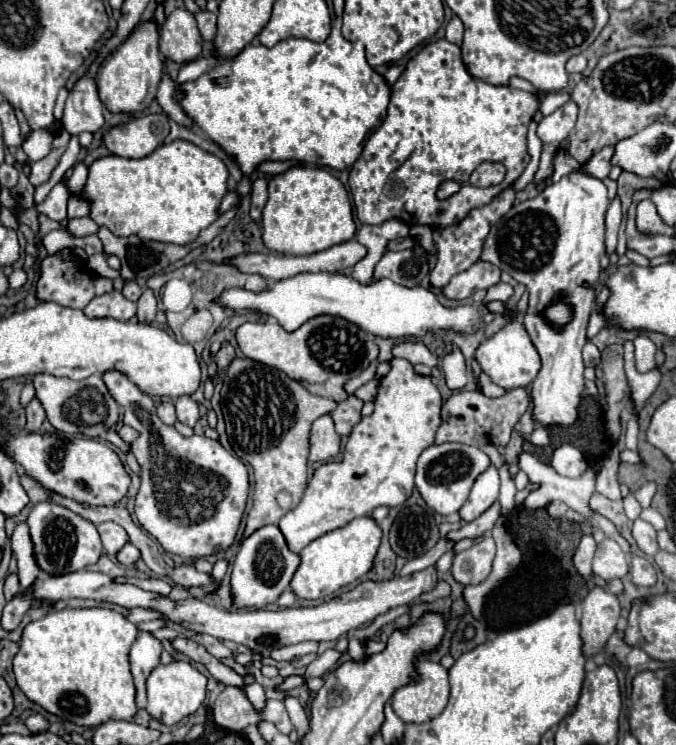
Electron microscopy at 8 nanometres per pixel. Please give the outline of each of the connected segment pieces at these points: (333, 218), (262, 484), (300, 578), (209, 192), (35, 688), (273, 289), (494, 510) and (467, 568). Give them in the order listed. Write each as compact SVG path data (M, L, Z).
M290 166L284 174L268 180L268 202L262 210L262 240L278 254L314 254L354 236L352 206L338 178L322 168Z
M236 358L222 382L222 414L226 420L226 434L230 440L232 450L238 454L242 462L248 462L254 470L256 488L254 488L254 504L246 520L246 534L252 534L264 524L276 524L288 510L296 508L306 484L308 484L308 432L312 422L318 416L324 416L336 408L336 400L322 398L310 394L300 382L288 378L284 372L262 366L260 362L254 362L250 358Z
M360 516L348 522L342 528L336 528L316 540L312 540L302 552L300 552L300 566L290 582L290 588L300 598L324 598L336 592L338 588L356 582L360 576L364 576L376 558L378 546L382 540L382 528L376 524L372 516Z
M174 140L138 160L114 154L94 160L80 198L90 202L90 218L116 236L136 234L184 246L218 218L216 208L226 194L226 180L228 170L220 158L190 142Z
M64 608L48 612L44 618L30 622L22 632L20 650L14 656L16 684L28 700L40 704L50 714L60 714L62 720L68 720L80 728L98 728L108 720L134 722L138 706L136 686L128 666L128 650L136 640L136 634L136 626L124 620L120 612L102 608Z
M342 272L298 274L288 280L272 282L268 286L268 290L264 290L260 294L232 288L232 290L226 290L218 298L218 302L228 308L234 308L234 310L252 308L252 310L260 310L262 314L270 314L288 332L302 326L308 318L314 318L320 314L342 316L374 336L396 338L396 340L404 340L410 336L424 336L428 332L434 334L434 332L448 330L448 328L458 330L458 332L474 332L482 324L478 304L458 306L458 308L450 310L450 308L444 308L442 304L438 304L436 296L432 294L430 288L422 288L422 286L406 288L406 286L394 284L392 280L376 280L376 278L372 278L372 282L364 286Z
M496 502L496 504L492 504L482 516L478 516L476 520L468 522L468 524L462 526L460 530L450 532L448 538L454 540L454 542L458 542L458 540L462 540L462 538L478 538L478 536L482 536L484 532L488 532L488 530L494 526L494 522L498 520L498 516L500 516L500 504Z
M490 536L474 542L474 546L456 554L452 576L456 578L456 582L462 584L480 584L490 574L495 554L496 544Z

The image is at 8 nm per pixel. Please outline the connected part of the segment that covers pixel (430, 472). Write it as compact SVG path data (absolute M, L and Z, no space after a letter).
M446 442L446 444L432 444L428 446L416 464L416 490L424 498L424 502L440 512L440 514L454 514L462 508L462 504L468 498L468 492L486 468L490 466L490 458L476 446L464 446L458 442Z

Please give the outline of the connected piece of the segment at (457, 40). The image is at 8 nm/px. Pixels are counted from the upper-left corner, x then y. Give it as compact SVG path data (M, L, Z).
M454 16L454 18L448 22L448 26L446 26L446 40L460 46L460 44L462 44L462 34L464 34L464 26L462 26L460 18Z

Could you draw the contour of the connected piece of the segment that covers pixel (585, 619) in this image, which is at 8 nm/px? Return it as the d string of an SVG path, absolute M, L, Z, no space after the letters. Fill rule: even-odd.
M594 588L582 602L582 652L586 658L596 656L608 638L614 634L620 616L620 604L614 594L604 588Z

